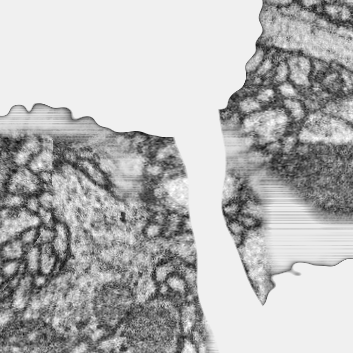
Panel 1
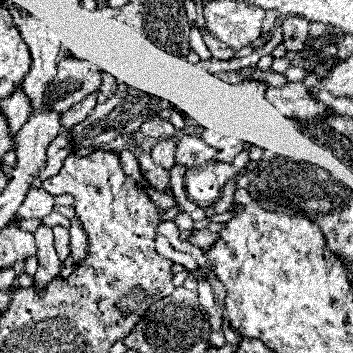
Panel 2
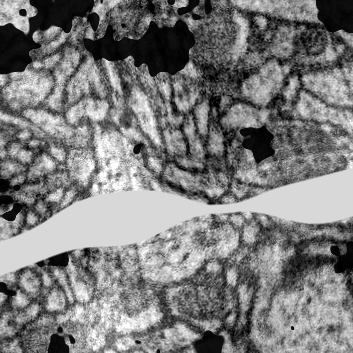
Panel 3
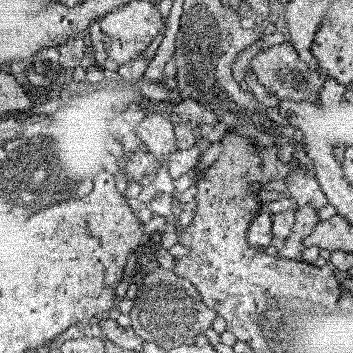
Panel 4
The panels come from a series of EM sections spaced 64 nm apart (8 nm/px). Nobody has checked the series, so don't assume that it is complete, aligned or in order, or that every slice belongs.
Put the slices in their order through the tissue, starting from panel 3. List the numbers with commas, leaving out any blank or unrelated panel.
3, 1, 2, 4

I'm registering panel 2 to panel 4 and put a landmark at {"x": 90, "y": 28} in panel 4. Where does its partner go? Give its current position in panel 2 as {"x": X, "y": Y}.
{"x": 272, "y": 9}

